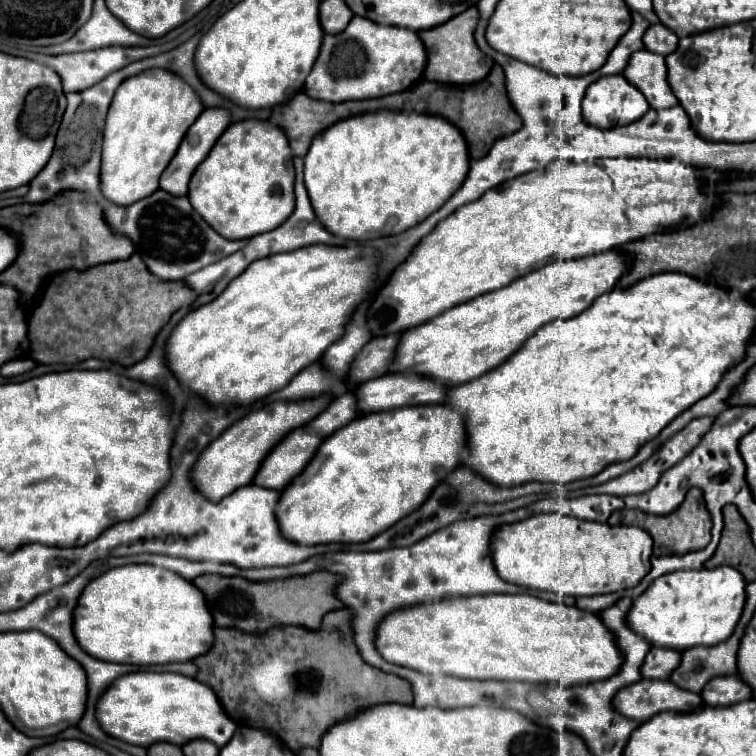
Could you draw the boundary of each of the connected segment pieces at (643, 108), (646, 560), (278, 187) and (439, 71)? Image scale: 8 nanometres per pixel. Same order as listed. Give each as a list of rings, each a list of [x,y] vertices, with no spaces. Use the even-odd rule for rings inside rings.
[[[620,74],[614,76],[604,76],[600,80],[596,80],[594,84],[588,86],[584,100],[582,100],[582,116],[584,122],[590,126],[598,126],[598,128],[616,128],[616,126],[626,126],[638,118],[642,118],[648,112],[648,102],[644,100],[644,96]]]
[[[548,512],[498,528],[490,550],[502,580],[580,598],[636,586],[650,572],[652,542],[650,534],[636,526],[608,526]]]
[[[244,120],[230,124],[210,150],[208,158],[196,168],[190,180],[188,198],[208,224],[230,240],[246,240],[278,228],[294,212],[294,166],[288,138],[270,122]]]
[[[472,6],[470,10],[454,16],[450,22],[444,22],[442,26],[436,26],[430,30],[422,30],[418,34],[424,42],[424,46],[430,48],[428,66],[424,70],[426,80],[442,82],[442,84],[474,84],[488,76],[494,62],[490,58],[486,58],[474,42],[476,22],[478,22],[478,10],[476,10],[476,6]]]

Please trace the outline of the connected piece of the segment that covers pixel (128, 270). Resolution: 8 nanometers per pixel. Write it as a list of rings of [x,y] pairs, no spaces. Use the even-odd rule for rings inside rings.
[[[132,254],[128,260],[98,264],[86,272],[64,272],[52,278],[44,292],[42,302],[28,318],[30,358],[38,364],[78,364],[86,358],[102,358],[128,368],[140,362],[156,336],[156,332],[168,322],[168,318],[182,306],[194,302],[194,292],[178,282],[162,282],[150,276],[142,258]]]

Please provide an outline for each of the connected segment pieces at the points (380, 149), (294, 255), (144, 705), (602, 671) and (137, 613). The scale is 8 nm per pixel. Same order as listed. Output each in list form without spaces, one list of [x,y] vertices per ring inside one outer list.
[[[378,110],[350,116],[320,132],[304,158],[304,182],[314,212],[330,234],[346,240],[374,240],[400,234],[442,208],[462,186],[468,164],[466,140],[448,120],[444,122],[438,116],[426,114]]]
[[[316,244],[254,260],[214,302],[188,312],[178,322],[166,340],[166,366],[174,370],[182,386],[190,386],[190,392],[206,398],[206,402],[218,402],[218,406],[226,406],[226,410],[230,410],[230,406],[250,406],[250,402],[280,390],[302,368],[320,360],[322,352],[342,336],[352,310],[374,288],[376,270],[376,252],[360,246],[338,248]]]
[[[132,672],[120,676],[100,698],[96,718],[106,734],[144,748],[154,742],[184,746],[200,738],[222,748],[236,730],[210,686],[174,672]]]
[[[488,594],[450,598],[434,604],[420,604],[396,610],[386,616],[376,632],[376,648],[384,660],[424,674],[446,674],[470,680],[510,680],[528,684],[582,686],[612,678],[620,672],[624,654],[614,644],[614,634],[598,614],[540,600],[530,594]]]
[[[128,564],[108,570],[84,588],[74,610],[74,636],[82,650],[106,662],[140,666],[190,662],[206,654],[214,644],[214,618],[206,606],[204,594],[180,574],[150,564]]]

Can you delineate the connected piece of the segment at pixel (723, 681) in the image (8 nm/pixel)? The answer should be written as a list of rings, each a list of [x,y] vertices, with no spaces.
[[[732,674],[726,678],[712,678],[700,694],[710,706],[732,706],[742,700],[750,700],[752,688],[738,674]]]

